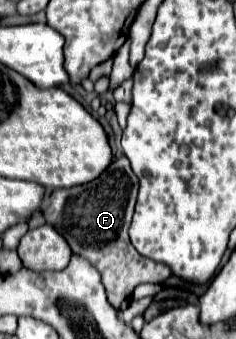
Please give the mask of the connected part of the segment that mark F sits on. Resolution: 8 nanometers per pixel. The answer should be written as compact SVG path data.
M121 155L97 179L85 185L53 191L51 203L43 209L43 217L67 239L71 251L83 255L85 259L91 261L91 265L99 269L103 285L107 289L107 299L117 309L123 301L131 297L137 285L161 283L171 275L167 265L141 257L129 241L127 229L131 223L137 189L139 179L131 171L129 159Z

